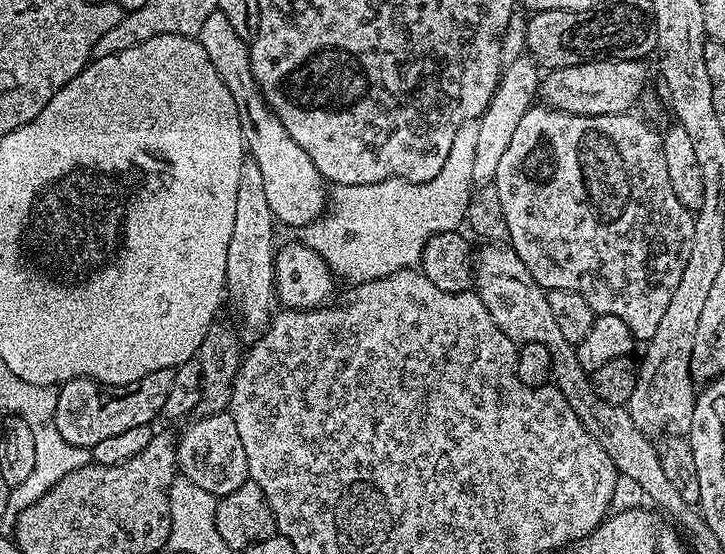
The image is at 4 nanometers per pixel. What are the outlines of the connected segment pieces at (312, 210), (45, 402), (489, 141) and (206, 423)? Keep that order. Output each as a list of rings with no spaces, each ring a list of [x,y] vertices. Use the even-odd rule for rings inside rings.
[[[220,11],[206,18],[198,39],[202,50],[206,50],[206,58],[210,58],[210,66],[218,70],[218,78],[226,82],[226,90],[230,90],[230,98],[234,98],[234,106],[238,106],[244,142],[250,159],[258,162],[258,170],[262,170],[262,178],[266,182],[266,202],[270,202],[273,217],[279,223],[281,220],[284,224],[293,224],[297,230],[313,224],[326,211],[329,198],[326,181],[318,166],[310,160],[310,154],[306,154],[306,150],[290,138],[286,126],[282,126],[279,118],[268,109],[250,66],[249,41],[238,38],[226,14]]]
[[[23,382],[17,384],[16,397],[12,400],[11,411],[19,414],[26,422],[26,426],[30,426],[30,430],[34,430],[34,471],[26,477],[26,482],[22,482],[22,486],[9,491],[8,511],[12,514],[26,510],[26,506],[38,502],[38,498],[42,498],[42,494],[46,494],[46,490],[50,490],[66,474],[70,474],[90,462],[89,449],[70,446],[62,438],[62,434],[58,434],[54,422],[54,410],[58,406],[59,387],[51,384],[46,386]]]
[[[531,55],[518,56],[507,63],[494,98],[478,121],[478,143],[474,153],[473,185],[483,186],[495,181],[498,161],[502,159],[502,154],[506,154],[506,150],[510,146],[510,138],[514,138],[514,130],[518,127],[518,122],[522,122],[528,109],[533,107],[535,100],[532,99],[537,99],[541,79],[541,69]]]
[[[231,411],[201,415],[199,419],[178,436],[178,472],[187,483],[202,486],[202,490],[219,498],[238,490],[238,486],[250,479],[246,449],[242,446],[242,438],[238,438],[238,426],[234,426]]]

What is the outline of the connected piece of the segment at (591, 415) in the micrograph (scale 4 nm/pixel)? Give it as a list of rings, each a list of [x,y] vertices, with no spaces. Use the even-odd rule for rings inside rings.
[[[485,243],[481,248],[481,252],[479,249],[474,256],[474,291],[486,310],[490,310],[490,318],[494,318],[498,330],[515,340],[517,345],[538,342],[546,346],[552,359],[551,383],[562,394],[562,398],[570,402],[570,410],[578,414],[582,426],[586,426],[598,446],[610,454],[610,462],[614,462],[617,473],[635,480],[642,487],[645,497],[650,502],[652,500],[657,509],[662,508],[669,515],[667,517],[684,516],[684,510],[689,510],[693,505],[682,498],[666,477],[657,445],[635,425],[627,407],[611,404],[597,396],[590,373],[582,366],[582,362],[578,362],[576,345],[566,342],[562,330],[558,330],[558,321],[550,311],[548,292],[536,281],[534,274],[526,270],[526,262],[522,262],[522,258],[518,258],[510,246]]]

